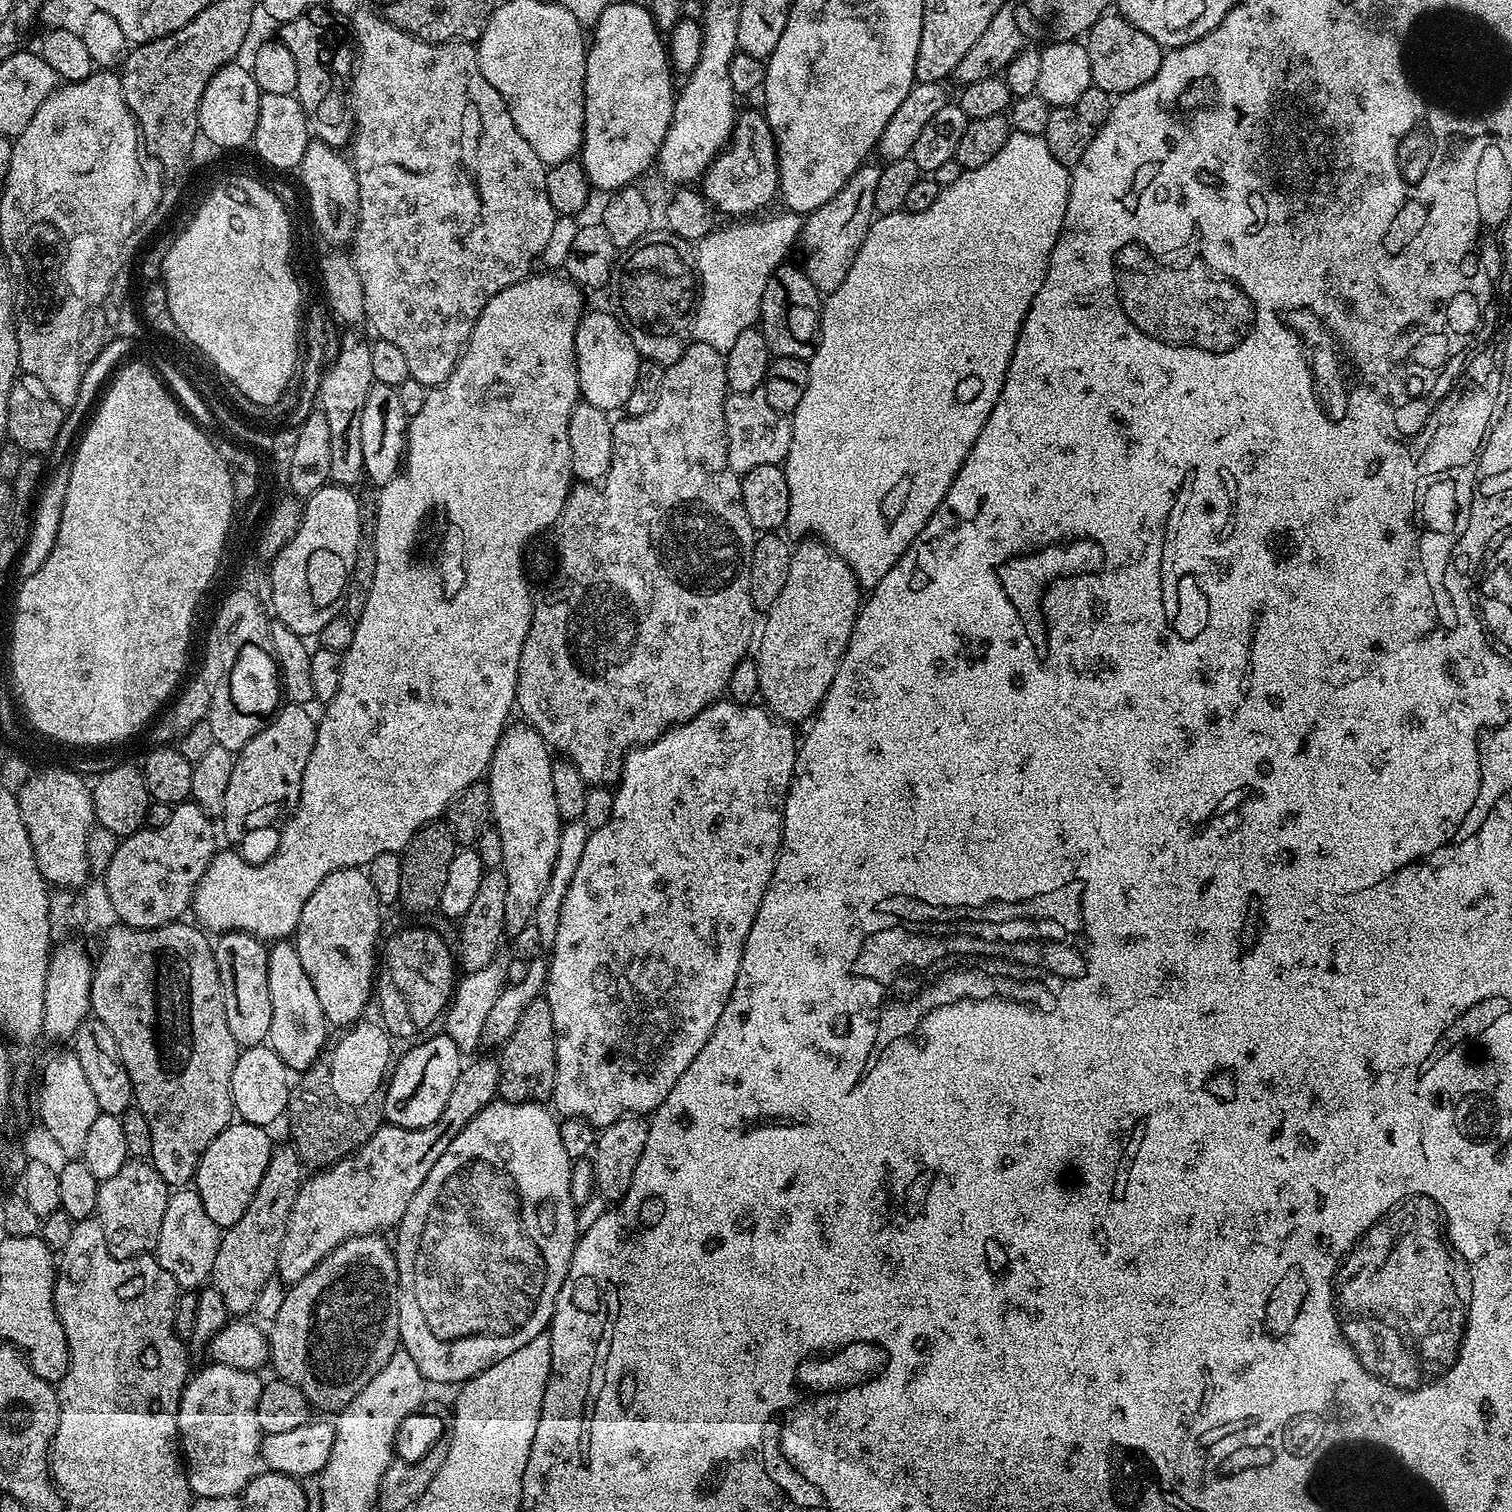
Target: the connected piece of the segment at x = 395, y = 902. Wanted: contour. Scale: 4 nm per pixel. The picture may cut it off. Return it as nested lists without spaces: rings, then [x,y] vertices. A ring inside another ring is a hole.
[[[447,808],[436,812],[436,815],[429,816],[429,821],[421,822],[412,829],[409,833],[407,840],[404,840],[400,847],[387,848],[386,854],[395,857],[396,863],[399,865],[399,888],[396,889],[396,896],[392,900],[384,900],[377,892],[376,886],[372,881],[372,867],[369,864],[359,864],[356,867],[342,867],[344,872],[356,872],[363,876],[364,880],[368,881],[368,885],[372,888],[372,895],[375,897],[376,902],[376,930],[372,940],[373,952],[378,958],[384,957],[388,952],[388,948],[392,948],[392,940],[400,940],[400,936],[404,936],[404,932],[432,932],[432,936],[436,936],[436,940],[440,940],[440,944],[444,944],[444,952],[448,952],[453,957],[457,957],[460,953],[461,946],[463,945],[464,924],[467,923],[468,914],[472,911],[472,905],[468,904],[463,912],[449,913],[444,911],[444,889],[448,886],[448,875],[452,871],[452,864],[460,859],[460,856],[473,855],[476,849],[473,845],[460,839],[457,835],[456,828],[452,824],[452,812]],[[444,827],[447,828],[448,835],[452,841],[451,856],[448,857],[448,864],[444,873],[444,880],[440,888],[439,895],[436,896],[436,901],[428,905],[428,908],[414,909],[407,905],[404,900],[404,867],[405,860],[408,858],[408,852],[412,849],[412,844],[415,844],[416,837],[420,836],[421,832],[428,831],[428,828]]]

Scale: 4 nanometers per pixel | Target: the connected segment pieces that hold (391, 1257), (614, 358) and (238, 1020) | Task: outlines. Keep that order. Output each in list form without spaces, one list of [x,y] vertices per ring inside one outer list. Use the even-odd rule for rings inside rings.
[[[380,1234],[355,1236],[343,1240],[337,1248],[306,1278],[287,1289],[284,1301],[272,1320],[272,1332],[267,1333],[270,1368],[281,1380],[290,1382],[302,1390],[313,1409],[321,1408],[324,1412],[336,1414],[345,1408],[401,1347],[400,1315],[398,1298],[398,1266],[396,1254],[391,1243],[384,1241]]]
[[[588,310],[581,316],[576,331],[576,369],[583,403],[598,406],[598,410],[609,414],[619,413],[630,398],[630,390],[634,390],[641,359],[630,334],[626,334],[611,311]]]
[[[221,932],[212,950],[222,978],[222,994],[226,1002],[226,1023],[241,1049],[265,1043],[270,1034],[270,982],[268,981],[268,948],[265,941],[245,932]]]

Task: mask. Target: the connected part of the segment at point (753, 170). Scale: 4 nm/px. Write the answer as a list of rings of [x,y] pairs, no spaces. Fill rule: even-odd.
[[[748,108],[736,117],[736,125],[732,128],[732,136],[724,149],[712,162],[711,168],[702,177],[702,195],[717,213],[725,212],[728,218],[752,218],[757,215],[759,208],[764,208],[778,196],[780,186],[780,161],[776,159],[776,139],[768,125],[768,119],[763,111]]]

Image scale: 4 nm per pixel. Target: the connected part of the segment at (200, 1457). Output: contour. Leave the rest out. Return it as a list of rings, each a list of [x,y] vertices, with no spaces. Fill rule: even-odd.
[[[215,1362],[209,1365],[189,1379],[180,1395],[178,1444],[193,1497],[239,1497],[258,1472],[262,1439],[258,1426],[258,1398],[265,1381],[259,1380],[256,1372]]]

